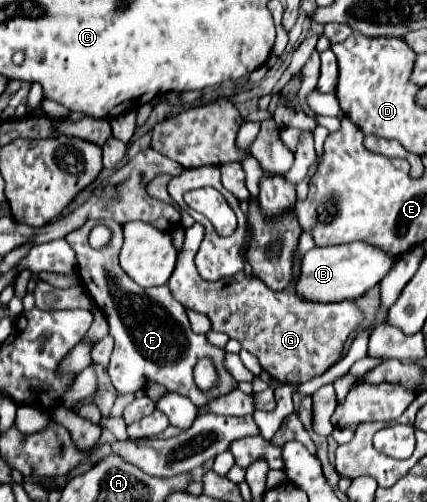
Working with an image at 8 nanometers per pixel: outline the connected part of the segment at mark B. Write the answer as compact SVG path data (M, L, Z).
M350 242L340 246L316 246L302 256L300 280L296 284L296 294L304 300L354 300L360 298L364 292L380 284L380 280L390 272L396 258L384 252L374 244L364 242Z

